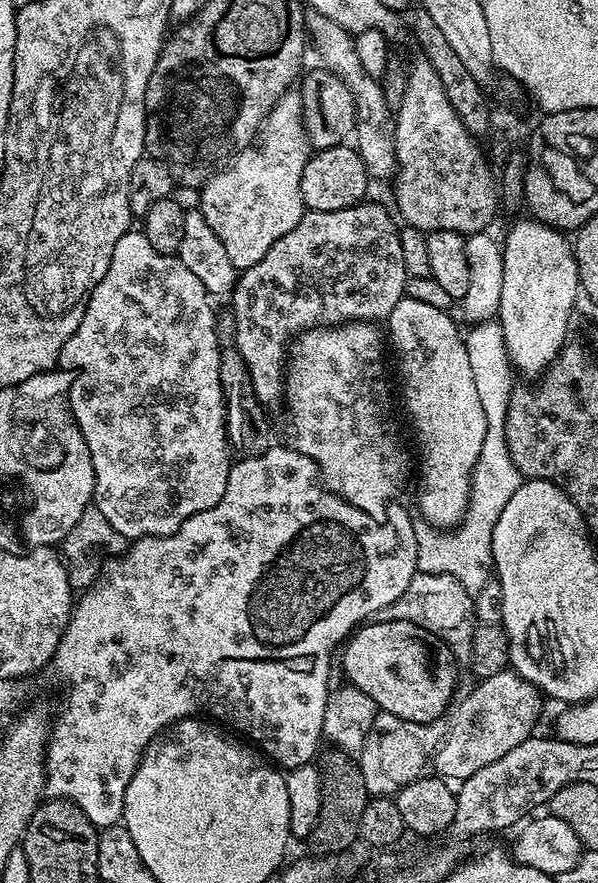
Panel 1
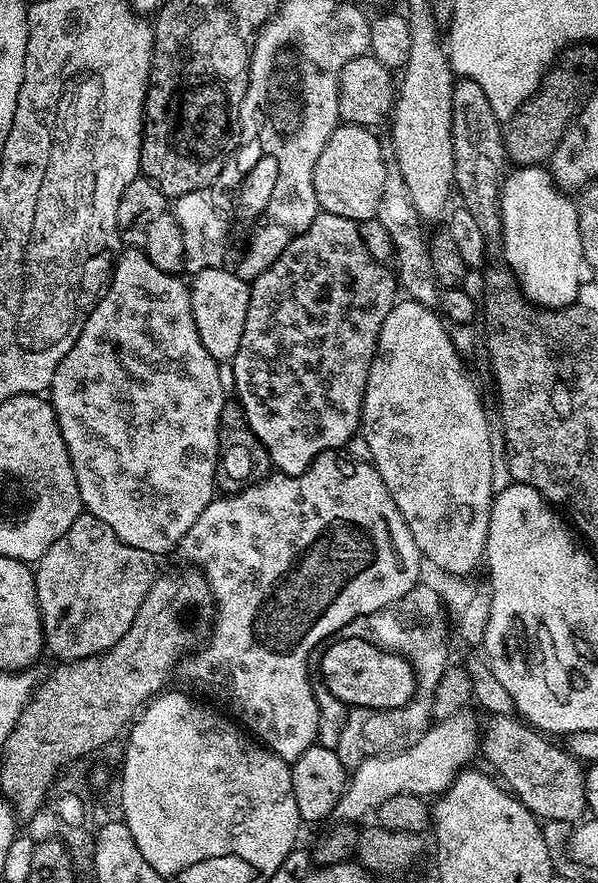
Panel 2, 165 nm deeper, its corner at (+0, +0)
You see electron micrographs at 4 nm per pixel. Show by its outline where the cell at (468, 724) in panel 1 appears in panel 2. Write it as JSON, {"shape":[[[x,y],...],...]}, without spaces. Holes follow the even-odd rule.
{"shape":[[[470,710],[456,712],[433,723],[412,747],[405,751],[391,753],[386,756],[372,756],[362,761],[359,766],[353,769],[349,784],[344,789],[344,794],[335,807],[333,817],[340,822],[357,823],[368,812],[373,813],[381,804],[398,795],[414,795],[423,798],[430,798],[430,795],[438,796],[444,792],[456,780],[456,778],[469,765],[467,764],[480,750],[480,722]]]}

